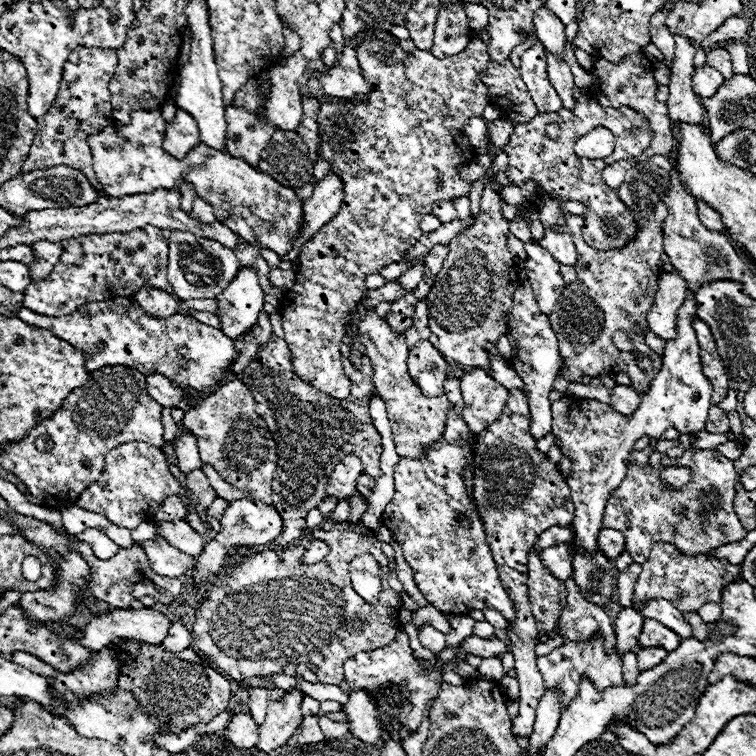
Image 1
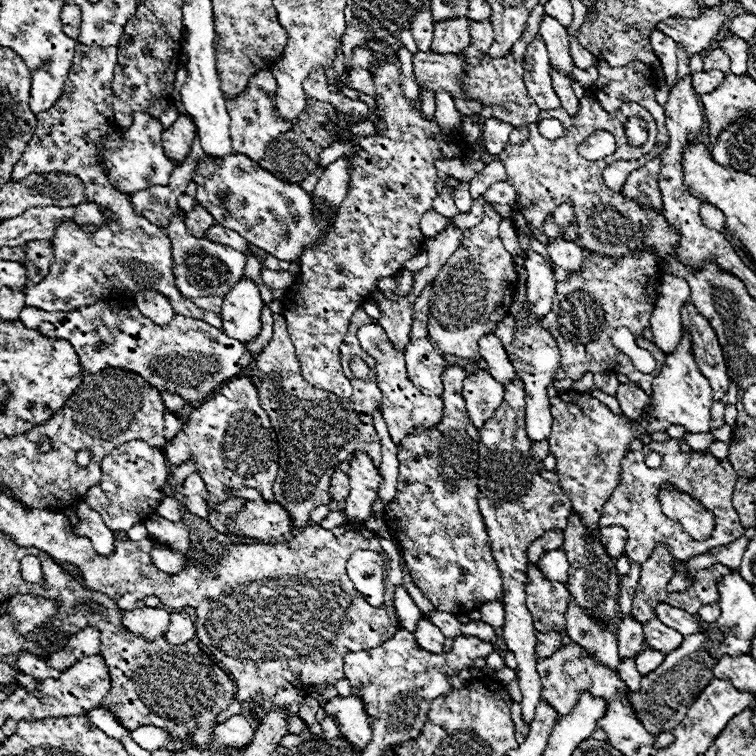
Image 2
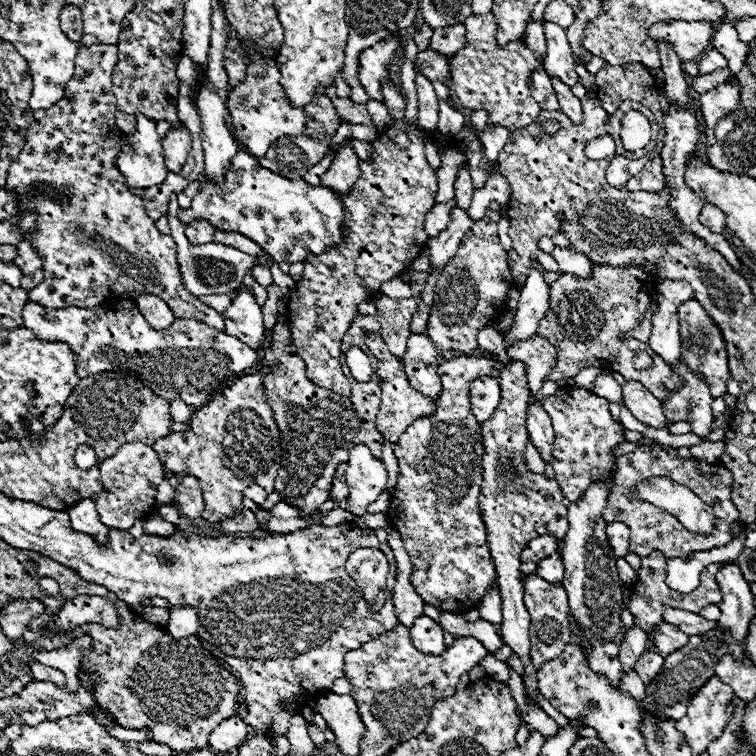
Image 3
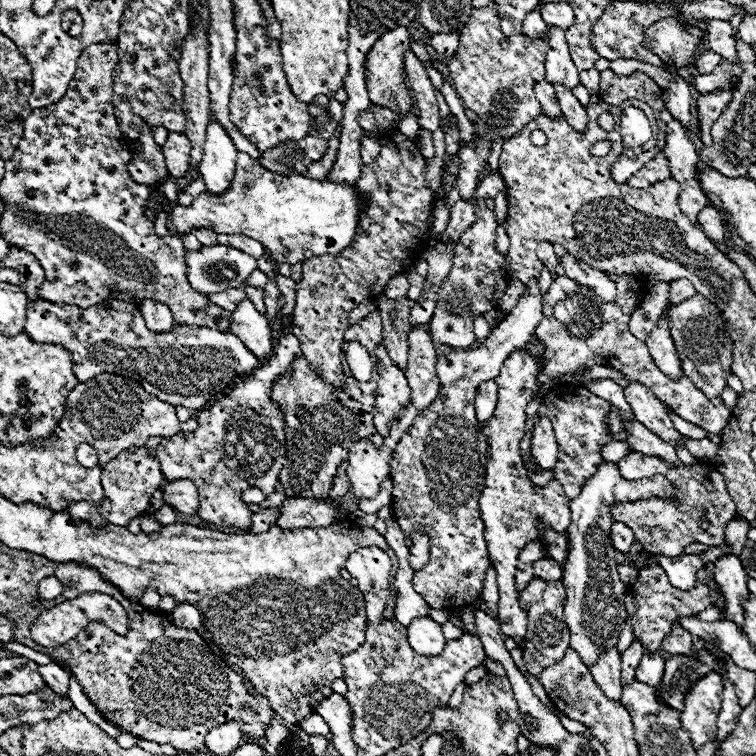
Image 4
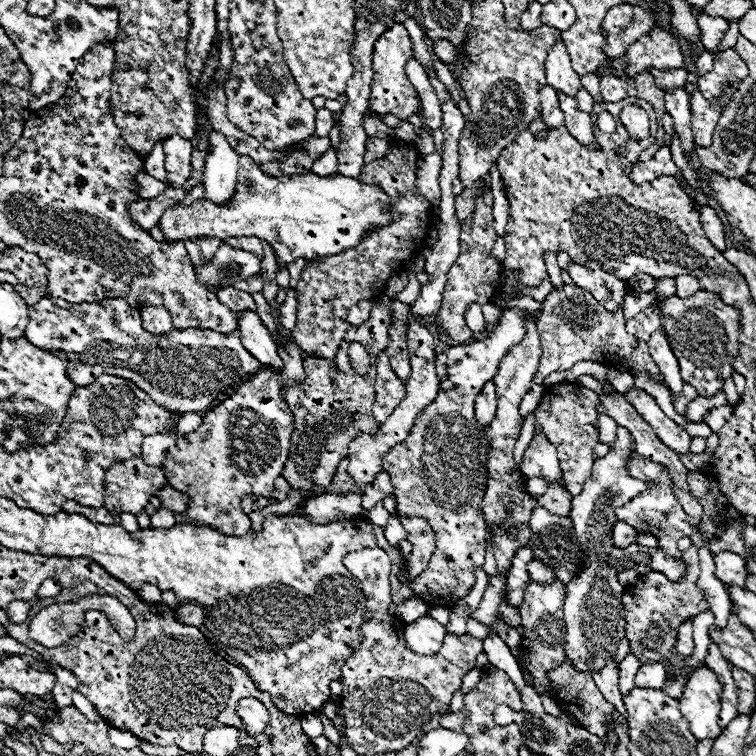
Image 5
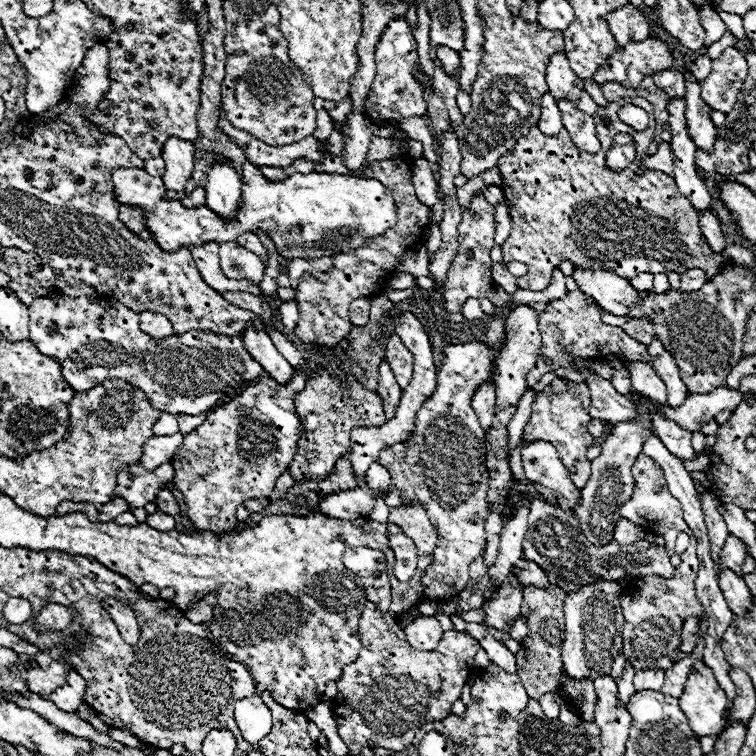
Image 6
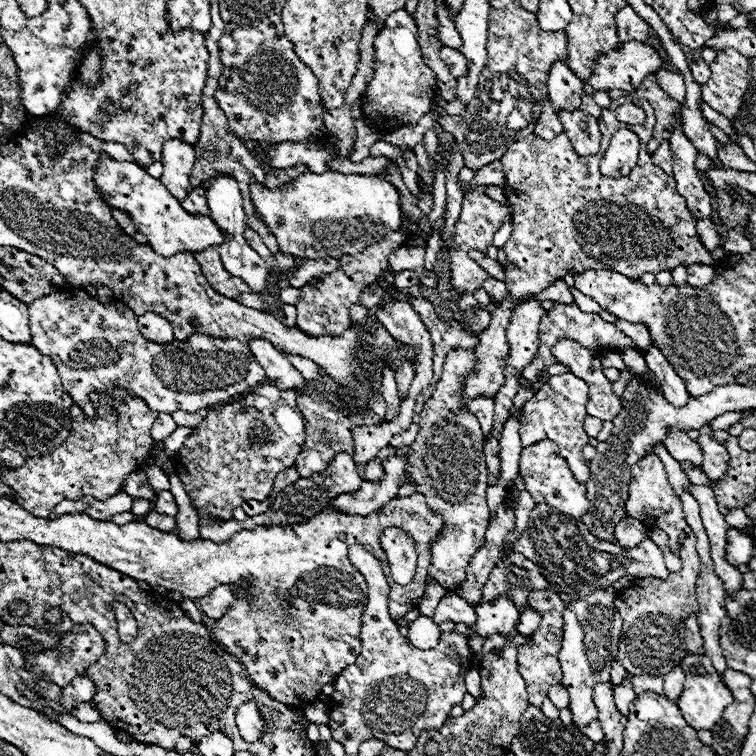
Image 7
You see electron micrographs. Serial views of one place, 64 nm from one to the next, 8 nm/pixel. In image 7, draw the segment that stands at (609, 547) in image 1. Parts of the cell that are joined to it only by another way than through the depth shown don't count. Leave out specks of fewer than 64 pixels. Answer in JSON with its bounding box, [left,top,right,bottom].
[614,518,648,548]

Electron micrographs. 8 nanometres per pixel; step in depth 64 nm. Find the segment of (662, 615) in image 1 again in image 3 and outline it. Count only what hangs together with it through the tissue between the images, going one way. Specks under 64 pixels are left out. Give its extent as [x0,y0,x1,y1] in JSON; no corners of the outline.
[664,606,716,636]

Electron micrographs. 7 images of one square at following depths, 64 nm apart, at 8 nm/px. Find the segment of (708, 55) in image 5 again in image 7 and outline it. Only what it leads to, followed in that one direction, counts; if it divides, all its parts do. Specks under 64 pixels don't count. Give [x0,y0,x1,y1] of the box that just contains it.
[690,58,710,84]

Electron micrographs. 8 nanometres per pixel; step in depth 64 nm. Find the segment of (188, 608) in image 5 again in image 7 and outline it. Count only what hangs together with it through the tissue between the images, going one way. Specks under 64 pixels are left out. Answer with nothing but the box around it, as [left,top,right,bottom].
[198,586,234,620]

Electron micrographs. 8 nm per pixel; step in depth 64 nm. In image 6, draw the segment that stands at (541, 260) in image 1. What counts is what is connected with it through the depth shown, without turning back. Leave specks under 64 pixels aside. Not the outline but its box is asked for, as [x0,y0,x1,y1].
[380,344,496,602]

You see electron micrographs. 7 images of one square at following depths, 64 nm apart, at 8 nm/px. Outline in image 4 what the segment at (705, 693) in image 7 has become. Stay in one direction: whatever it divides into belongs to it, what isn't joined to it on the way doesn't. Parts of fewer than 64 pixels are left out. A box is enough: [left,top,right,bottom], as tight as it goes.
[680,672,724,748]

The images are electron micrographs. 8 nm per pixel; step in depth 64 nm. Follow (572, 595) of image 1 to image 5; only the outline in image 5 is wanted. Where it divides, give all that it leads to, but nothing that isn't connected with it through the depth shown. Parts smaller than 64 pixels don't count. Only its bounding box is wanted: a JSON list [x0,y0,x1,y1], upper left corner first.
[592,658,626,716]

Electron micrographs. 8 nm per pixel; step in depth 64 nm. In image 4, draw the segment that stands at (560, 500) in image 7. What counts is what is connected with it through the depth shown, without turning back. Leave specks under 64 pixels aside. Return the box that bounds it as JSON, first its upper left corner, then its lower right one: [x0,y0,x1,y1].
[532,414,558,470]

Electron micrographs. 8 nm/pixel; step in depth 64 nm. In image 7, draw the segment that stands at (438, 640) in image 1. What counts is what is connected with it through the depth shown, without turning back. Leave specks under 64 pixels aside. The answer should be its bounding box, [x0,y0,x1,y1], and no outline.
[408,616,440,650]

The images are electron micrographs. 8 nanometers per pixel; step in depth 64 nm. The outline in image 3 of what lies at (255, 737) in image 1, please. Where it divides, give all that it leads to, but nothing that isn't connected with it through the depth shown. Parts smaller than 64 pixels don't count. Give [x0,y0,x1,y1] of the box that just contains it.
[208,716,250,752]

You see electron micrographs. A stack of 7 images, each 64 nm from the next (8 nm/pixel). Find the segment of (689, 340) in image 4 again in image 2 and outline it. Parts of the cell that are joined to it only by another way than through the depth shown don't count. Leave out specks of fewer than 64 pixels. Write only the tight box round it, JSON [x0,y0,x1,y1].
[680,304,730,400]

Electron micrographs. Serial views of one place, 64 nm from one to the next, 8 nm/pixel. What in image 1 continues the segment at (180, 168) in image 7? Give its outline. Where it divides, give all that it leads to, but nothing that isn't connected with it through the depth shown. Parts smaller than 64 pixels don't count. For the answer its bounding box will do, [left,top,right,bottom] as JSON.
[164,110,200,158]

